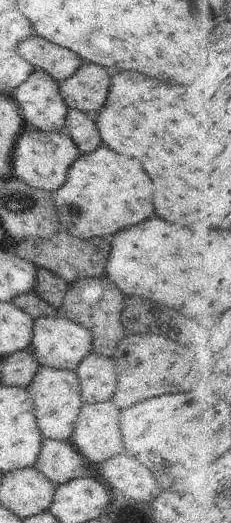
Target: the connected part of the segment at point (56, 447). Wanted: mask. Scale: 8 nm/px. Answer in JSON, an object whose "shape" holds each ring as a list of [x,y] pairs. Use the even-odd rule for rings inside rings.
{"shape":[[[44,438],[34,468],[59,486],[86,475],[89,465],[89,459],[84,458],[69,441]]]}

